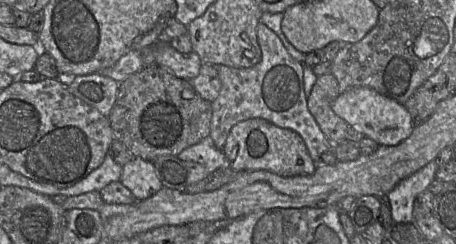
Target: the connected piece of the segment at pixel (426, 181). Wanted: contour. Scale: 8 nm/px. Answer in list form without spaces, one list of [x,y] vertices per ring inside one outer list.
[[[436,158],[403,179],[387,194],[394,223],[414,222],[414,200],[419,193],[428,189],[436,178],[438,168],[439,161]]]

